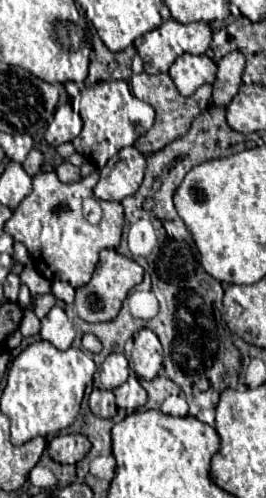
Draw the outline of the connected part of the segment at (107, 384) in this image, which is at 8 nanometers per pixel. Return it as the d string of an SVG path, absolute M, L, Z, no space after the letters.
M112 353L112 355L106 357L106 361L102 363L102 367L99 367L97 374L96 386L99 389L110 389L112 391L128 379L128 375L130 375L128 359L124 357L124 353Z

